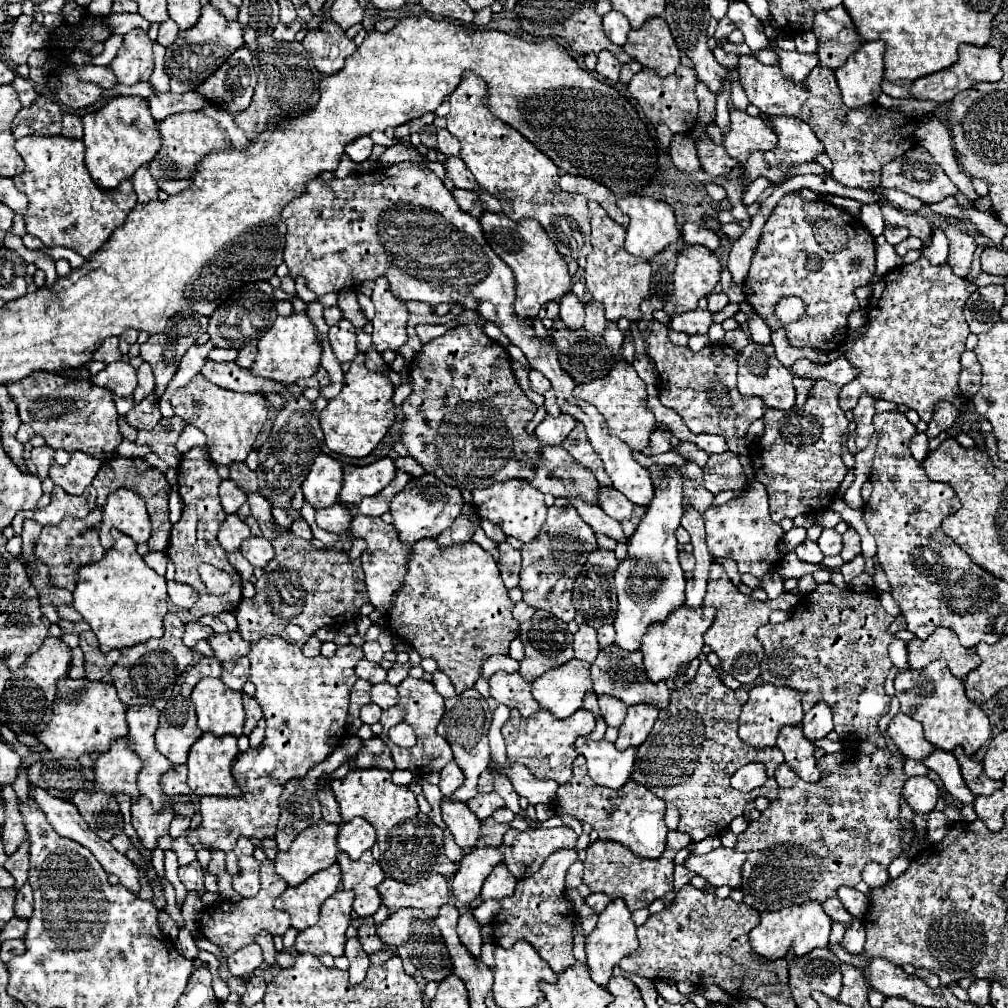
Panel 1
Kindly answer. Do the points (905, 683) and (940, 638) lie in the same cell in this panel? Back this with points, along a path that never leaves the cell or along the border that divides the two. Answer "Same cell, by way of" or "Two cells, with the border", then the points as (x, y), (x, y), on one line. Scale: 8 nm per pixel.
Two cells, with the border (911, 669), (921, 670), (937, 659), (944, 659), (949, 666), (950, 672), (957, 679), (963, 680)

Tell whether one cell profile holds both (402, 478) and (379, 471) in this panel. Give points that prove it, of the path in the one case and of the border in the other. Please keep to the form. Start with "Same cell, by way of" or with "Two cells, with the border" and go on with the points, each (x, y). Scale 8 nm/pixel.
Two cells, with the border (347, 506), (359, 504), (365, 497), (372, 497), (379, 493), (379, 491), (382, 491), (396, 477), (398, 470)

